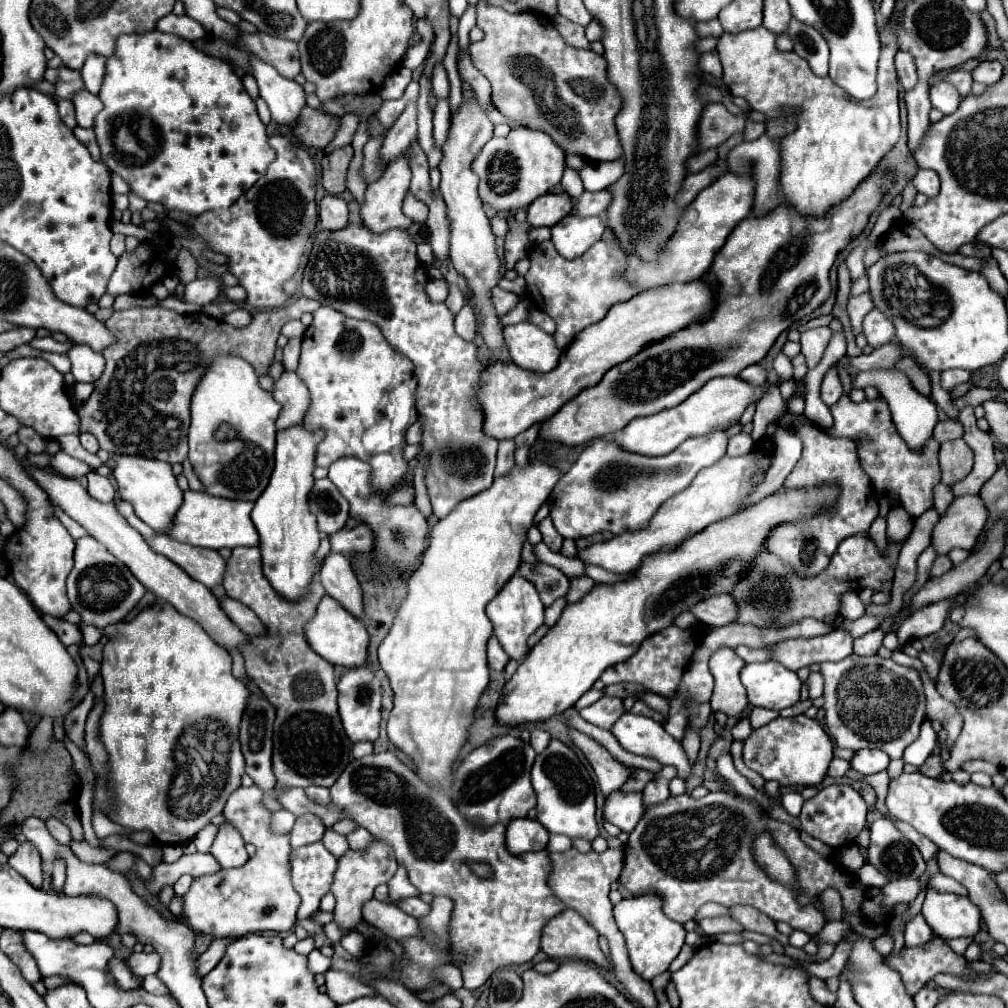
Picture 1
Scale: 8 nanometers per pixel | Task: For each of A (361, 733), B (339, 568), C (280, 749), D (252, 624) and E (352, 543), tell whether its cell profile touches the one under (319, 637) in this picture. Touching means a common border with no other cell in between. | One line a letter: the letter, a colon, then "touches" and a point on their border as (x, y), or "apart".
A: touches (354, 667)
B: touches (342, 606)
C: touches (308, 641)
D: apart
E: apart

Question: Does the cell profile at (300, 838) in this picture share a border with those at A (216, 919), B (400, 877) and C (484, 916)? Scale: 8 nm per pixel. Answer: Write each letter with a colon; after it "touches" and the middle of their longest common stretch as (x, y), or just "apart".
A: touches (290, 842)
B: apart
C: touches (316, 815)

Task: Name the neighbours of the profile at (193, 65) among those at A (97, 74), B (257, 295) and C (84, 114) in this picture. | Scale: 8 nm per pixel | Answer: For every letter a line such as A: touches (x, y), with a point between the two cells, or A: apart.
A: touches (104, 75)
B: touches (249, 187)
C: touches (99, 111)

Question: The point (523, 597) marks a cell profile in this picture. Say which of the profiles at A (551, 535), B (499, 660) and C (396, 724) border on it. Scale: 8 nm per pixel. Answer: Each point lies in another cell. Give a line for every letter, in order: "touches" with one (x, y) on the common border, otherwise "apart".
A: apart
B: touches (501, 646)
C: touches (492, 599)

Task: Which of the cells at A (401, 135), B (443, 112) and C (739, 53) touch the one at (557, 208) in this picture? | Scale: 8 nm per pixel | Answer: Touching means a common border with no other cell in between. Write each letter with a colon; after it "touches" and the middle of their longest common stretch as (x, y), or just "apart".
A: apart
B: apart
C: apart

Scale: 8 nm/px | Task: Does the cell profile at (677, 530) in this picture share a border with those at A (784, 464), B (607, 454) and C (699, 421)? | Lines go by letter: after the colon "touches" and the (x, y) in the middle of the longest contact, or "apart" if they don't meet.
A: touches (746, 497)
B: touches (669, 498)
C: apart

